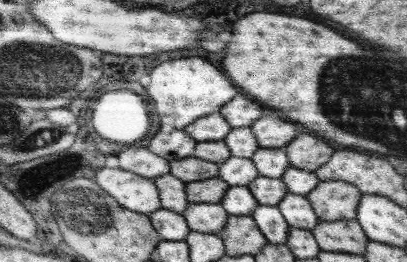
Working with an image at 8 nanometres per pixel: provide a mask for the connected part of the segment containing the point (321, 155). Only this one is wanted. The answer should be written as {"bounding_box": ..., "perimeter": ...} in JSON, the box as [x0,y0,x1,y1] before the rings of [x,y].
{"bounding_box":[284,131,332,172],"perimeter":[[[308,131],[300,132],[284,148],[292,166],[311,172],[320,169],[320,165],[324,165],[332,155],[332,147]]]}

